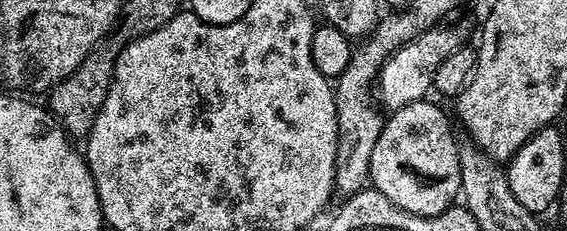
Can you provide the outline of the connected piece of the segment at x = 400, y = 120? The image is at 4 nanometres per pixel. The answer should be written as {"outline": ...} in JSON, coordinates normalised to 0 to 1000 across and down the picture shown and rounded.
{"outline":[[[750,429],[732,437],[725,455],[711,455],[679,515],[679,554],[668,576],[668,610],[661,610],[661,645],[654,645],[654,714],[649,788],[656,823],[675,835],[683,870],[690,870],[704,905],[727,931],[778,931],[801,892],[813,844],[813,654],[799,606],[799,550],[792,515]]]}

